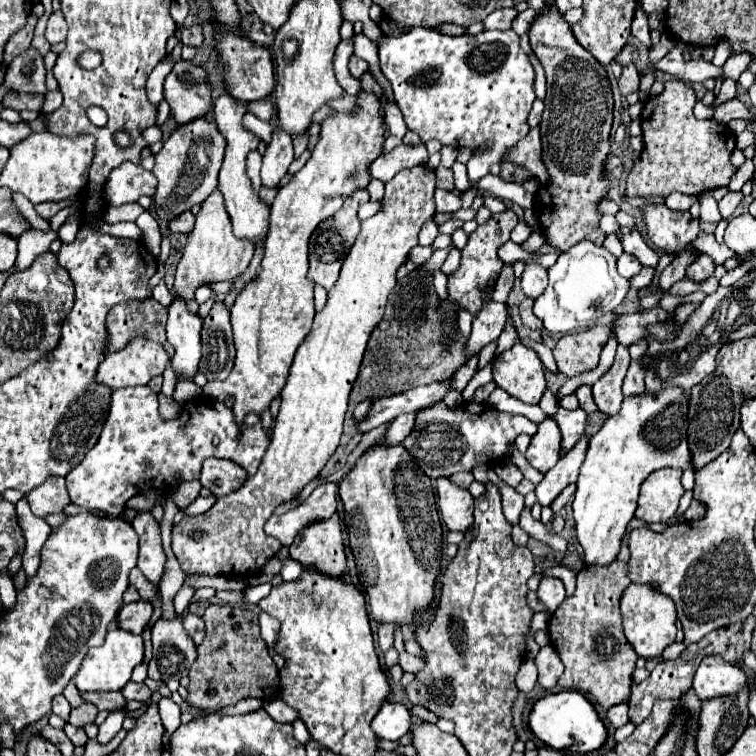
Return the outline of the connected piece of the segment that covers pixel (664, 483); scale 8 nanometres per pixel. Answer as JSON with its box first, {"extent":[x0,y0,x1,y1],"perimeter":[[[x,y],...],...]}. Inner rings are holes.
{"extent":[637,467,685,523],"perimeter":[[[663,467],[653,471],[641,485],[637,519],[645,523],[667,523],[679,507],[679,499],[685,493],[681,485],[681,469]]]}

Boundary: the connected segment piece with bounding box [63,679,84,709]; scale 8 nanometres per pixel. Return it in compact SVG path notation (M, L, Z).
M72 679L67 687L63 691L63 695L69 701L71 708L74 709L83 703L83 699L80 696L78 689L75 686L74 680Z

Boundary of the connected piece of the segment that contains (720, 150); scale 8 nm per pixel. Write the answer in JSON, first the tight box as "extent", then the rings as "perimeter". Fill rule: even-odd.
{"extent":[627,81,737,197],"perimeter":[[[667,81],[665,91],[661,95],[651,97],[645,103],[643,113],[641,113],[645,149],[643,149],[639,161],[635,163],[635,167],[631,169],[631,173],[627,177],[627,195],[629,197],[645,197],[645,195],[667,197],[671,191],[681,191],[687,195],[699,195],[699,193],[729,185],[731,175],[737,171],[729,163],[729,157],[735,149],[735,133],[727,125],[717,123],[715,119],[699,121],[693,115],[695,101],[697,101],[695,93],[689,85],[685,85],[683,81]]]}

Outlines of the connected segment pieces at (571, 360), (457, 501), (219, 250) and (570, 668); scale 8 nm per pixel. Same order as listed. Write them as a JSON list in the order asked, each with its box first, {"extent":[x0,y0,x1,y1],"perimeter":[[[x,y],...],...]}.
[{"extent":[553,325,609,377],"perimeter":[[[595,325],[593,329],[563,335],[553,349],[557,369],[565,377],[575,377],[599,365],[599,355],[609,339],[609,327]]]},{"extent":[437,477,473,531],"perimeter":[[[449,477],[437,479],[437,508],[449,531],[465,531],[473,525],[473,497],[455,487]]]},{"extent":[173,189,255,313],"perimeter":[[[215,189],[205,203],[201,203],[201,211],[195,217],[195,229],[187,237],[187,245],[183,249],[183,257],[177,265],[177,277],[175,277],[175,287],[173,295],[181,295],[185,299],[189,311],[197,313],[199,305],[195,301],[195,289],[203,283],[213,283],[213,281],[233,281],[237,275],[241,275],[255,251],[253,241],[249,239],[237,239],[233,235],[233,223],[229,223],[229,213],[225,211],[225,199]]]},{"extent":[547,561,639,711],"perimeter":[[[613,561],[609,567],[583,567],[577,573],[575,593],[559,605],[547,629],[549,641],[565,665],[565,673],[557,681],[559,689],[591,695],[603,711],[629,701],[633,671],[639,657],[621,631],[619,599],[629,583],[627,563]]]}]

